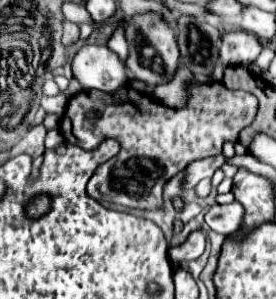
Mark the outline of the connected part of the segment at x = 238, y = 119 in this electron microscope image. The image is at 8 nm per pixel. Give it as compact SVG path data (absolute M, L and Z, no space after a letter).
M202 81L190 87L190 99L184 109L164 107L148 95L134 93L130 87L124 87L122 93L114 97L92 89L68 101L60 131L66 137L66 117L70 117L70 129L74 129L74 121L82 121L90 107L102 109L102 121L94 125L98 141L116 139L120 143L120 153L102 163L92 175L88 185L92 199L136 209L156 209L162 203L162 187L166 181L184 171L192 161L220 155L226 141L236 143L240 131L254 121L256 105L256 97L248 91L232 91L222 83Z

